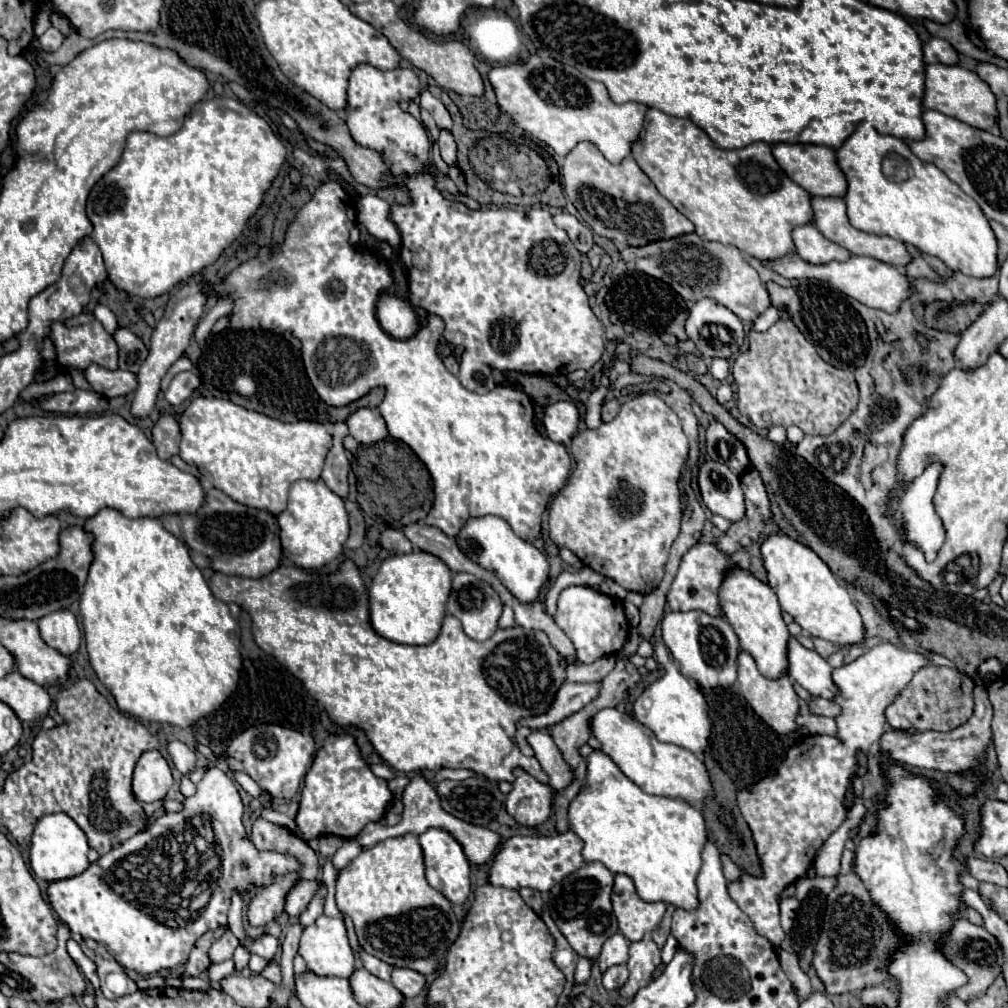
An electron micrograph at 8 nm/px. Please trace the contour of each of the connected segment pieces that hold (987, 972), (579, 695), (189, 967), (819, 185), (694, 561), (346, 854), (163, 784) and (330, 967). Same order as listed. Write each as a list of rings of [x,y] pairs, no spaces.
[[[964,918],[956,920],[954,928],[950,930],[950,936],[948,936],[946,944],[944,944],[944,952],[946,952],[946,958],[954,966],[962,968],[970,976],[968,984],[962,986],[962,988],[958,988],[958,992],[954,992],[964,1002],[970,1002],[970,1000],[976,1000],[976,998],[984,996],[986,990],[988,990],[988,986],[1002,974],[1004,954],[1002,954],[1000,942],[984,926],[972,924],[972,922],[964,920]]]
[[[564,682],[560,690],[554,696],[552,706],[548,712],[538,714],[538,716],[528,716],[520,718],[518,726],[528,726],[532,730],[546,730],[564,718],[572,716],[574,712],[580,712],[590,700],[598,696],[598,684],[574,684],[574,682]]]
[[[220,926],[220,928],[216,928],[216,930],[210,930],[210,932],[202,934],[202,936],[196,940],[196,944],[194,944],[192,952],[190,952],[190,958],[188,958],[186,966],[184,966],[184,976],[198,976],[200,972],[204,972],[204,970],[210,966],[206,952],[208,952],[210,944],[216,942],[216,940],[218,940],[224,932],[228,932],[228,930],[230,930],[228,926]]]
[[[776,144],[772,146],[772,156],[786,172],[786,176],[812,196],[844,196],[846,180],[836,164],[832,148],[818,144]]]
[[[700,542],[694,548],[690,548],[690,552],[686,552],[686,556],[680,562],[678,574],[670,586],[668,592],[668,604],[672,610],[704,610],[710,612],[712,616],[720,616],[722,610],[718,606],[718,588],[722,584],[722,576],[724,570],[732,566],[732,560],[726,558],[714,544],[706,544]]]
[[[356,838],[346,840],[344,846],[332,856],[332,864],[334,864],[334,868],[336,868],[336,870],[342,870],[342,868],[344,868],[350,860],[354,860],[362,850],[364,850],[364,848],[356,842]]]
[[[148,750],[140,756],[134,768],[132,790],[140,802],[164,800],[172,786],[172,772],[166,758],[158,750]]]
[[[326,914],[318,916],[316,922],[308,928],[304,928],[300,938],[300,956],[306,960],[308,970],[312,970],[318,976],[338,976],[348,978],[354,972],[354,952],[348,942],[348,934],[344,928],[344,922],[340,918],[330,918]]]

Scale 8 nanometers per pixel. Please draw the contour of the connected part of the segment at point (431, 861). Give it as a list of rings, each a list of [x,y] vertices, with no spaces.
[[[428,828],[424,834],[418,836],[418,840],[424,850],[426,878],[428,878],[430,886],[440,890],[452,904],[462,904],[470,894],[470,880],[468,880],[470,862],[464,854],[464,848],[460,846],[460,842],[456,842],[456,838],[442,828]]]

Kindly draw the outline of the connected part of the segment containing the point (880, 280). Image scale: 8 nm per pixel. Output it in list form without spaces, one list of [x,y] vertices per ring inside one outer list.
[[[790,252],[782,258],[774,258],[774,260],[766,260],[764,266],[768,266],[770,270],[778,272],[784,278],[816,278],[822,282],[832,284],[834,288],[838,288],[840,292],[852,296],[854,300],[870,306],[870,308],[880,308],[884,312],[896,312],[900,302],[910,294],[910,280],[904,276],[902,270],[884,264],[876,258],[864,258],[864,256],[850,256],[844,262],[828,262],[828,264],[810,264],[806,260],[802,260],[798,254]]]

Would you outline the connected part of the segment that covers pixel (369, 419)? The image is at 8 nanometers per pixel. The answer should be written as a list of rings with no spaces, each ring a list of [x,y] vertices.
[[[370,408],[356,410],[354,414],[350,414],[346,424],[350,428],[350,436],[354,436],[360,444],[374,444],[374,442],[386,438],[386,434],[388,434],[380,412],[370,410]]]

